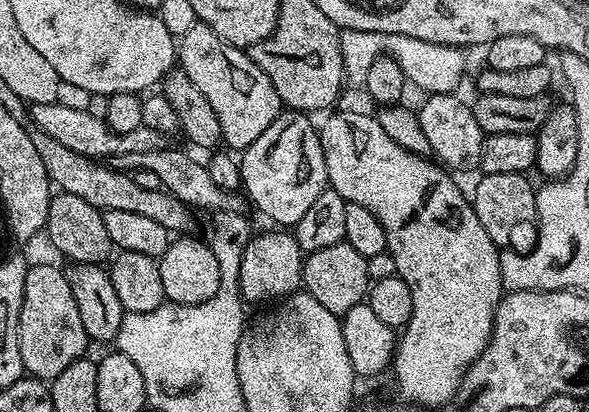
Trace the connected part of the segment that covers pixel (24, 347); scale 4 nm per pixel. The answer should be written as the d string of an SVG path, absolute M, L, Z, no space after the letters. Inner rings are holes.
M34 264L28 267L25 274L25 290L21 302L19 315L19 349L24 373L30 374L34 379L50 382L66 370L71 363L84 359L83 352L89 347L85 334L85 326L81 326L81 314L77 311L77 301L73 299L73 290L69 290L69 278L66 271L55 264Z

